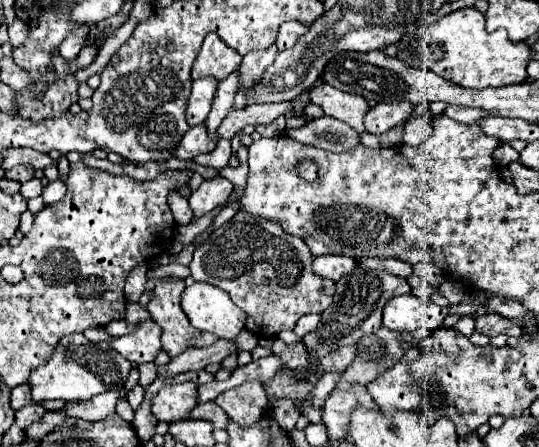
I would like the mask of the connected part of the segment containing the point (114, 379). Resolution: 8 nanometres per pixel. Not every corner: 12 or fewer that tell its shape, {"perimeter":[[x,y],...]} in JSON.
{"perimeter":[[67,334],[27,378],[35,402],[121,390],[131,362]]}

